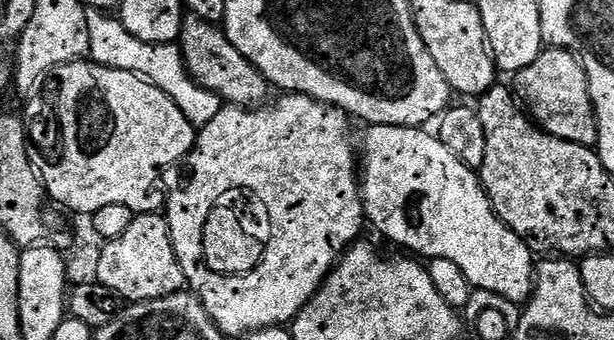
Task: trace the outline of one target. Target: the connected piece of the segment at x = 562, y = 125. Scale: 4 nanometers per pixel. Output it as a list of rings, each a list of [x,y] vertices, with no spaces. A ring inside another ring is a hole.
[[[546,49],[532,65],[520,69],[513,76],[512,90],[520,100],[521,106],[525,108],[531,119],[549,135],[560,137],[564,141],[572,141],[576,145],[594,147],[598,141],[598,118],[594,116],[594,102],[590,100],[588,89],[588,77],[582,67],[582,63],[576,55],[570,51],[559,51],[557,49]]]

